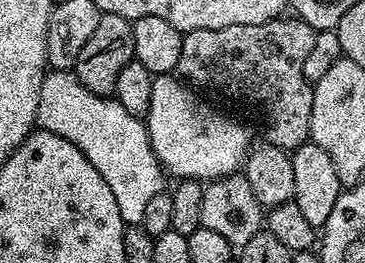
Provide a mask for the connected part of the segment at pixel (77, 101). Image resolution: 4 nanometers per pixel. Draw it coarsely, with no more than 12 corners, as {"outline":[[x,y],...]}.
{"outline":[[47,72],[36,125],[80,147],[141,225],[164,170],[143,118]]}

